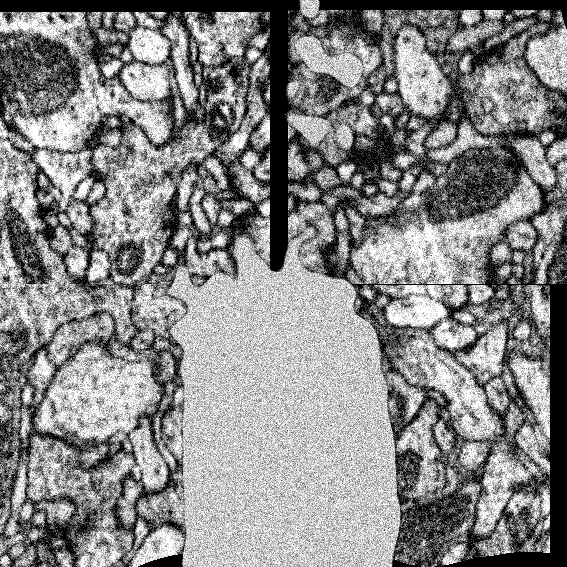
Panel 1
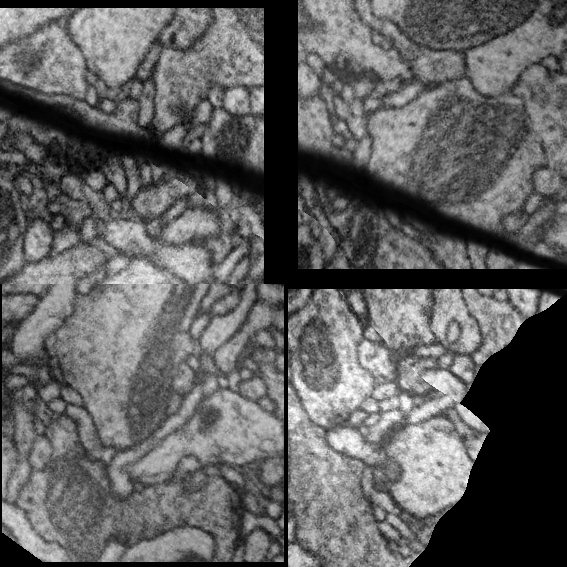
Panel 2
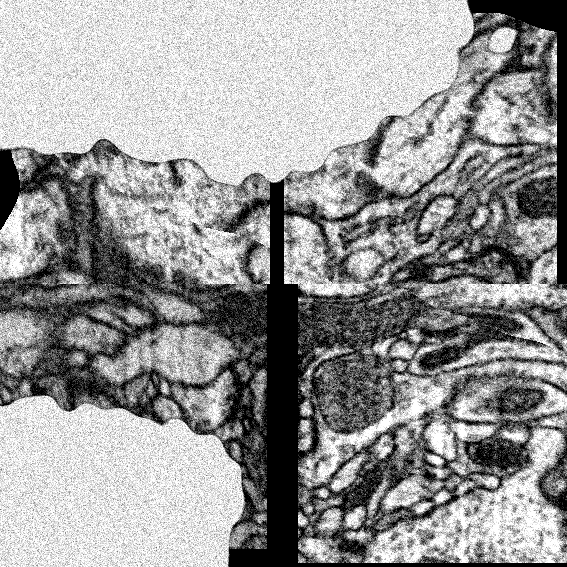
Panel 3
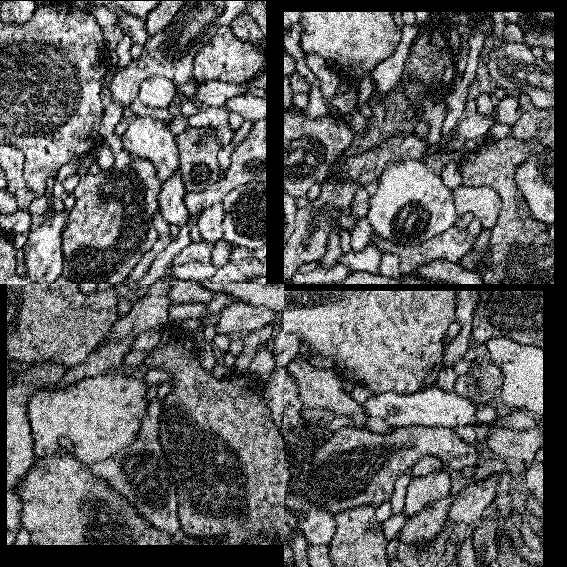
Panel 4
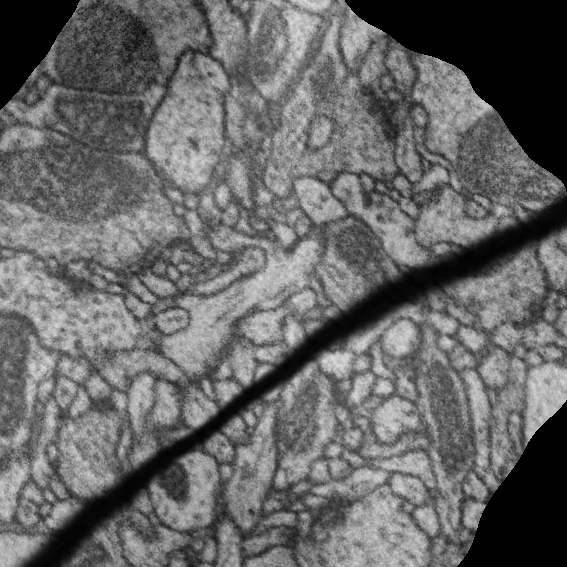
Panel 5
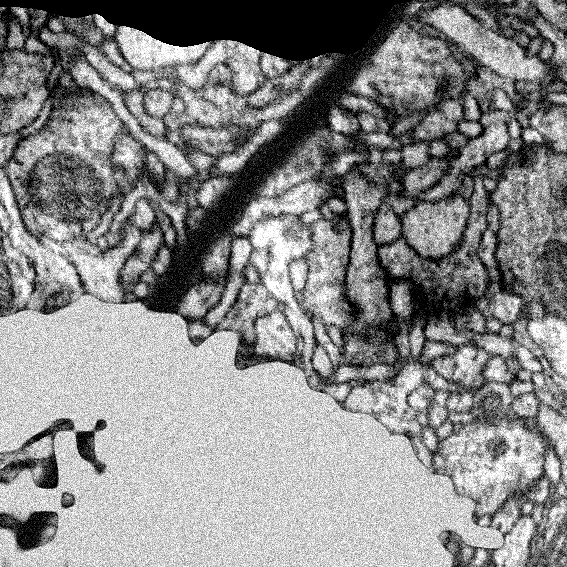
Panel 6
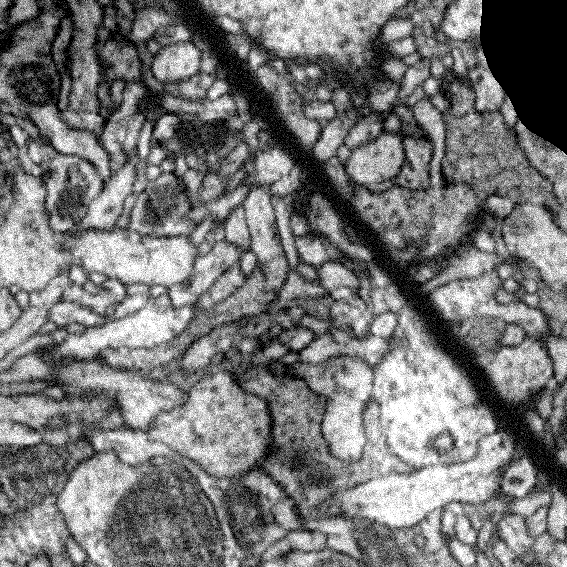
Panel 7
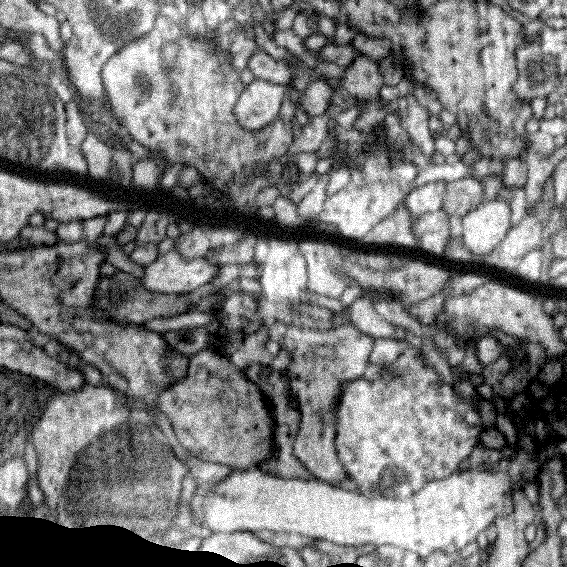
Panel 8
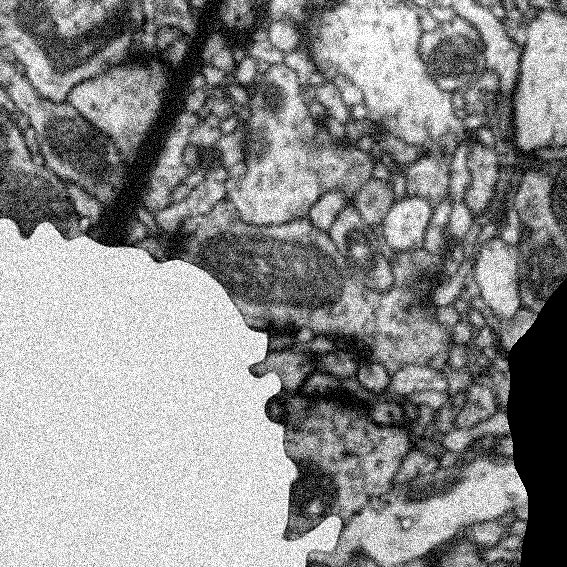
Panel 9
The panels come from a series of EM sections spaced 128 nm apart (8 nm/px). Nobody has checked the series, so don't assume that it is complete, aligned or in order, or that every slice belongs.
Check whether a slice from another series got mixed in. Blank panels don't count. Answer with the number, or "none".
3

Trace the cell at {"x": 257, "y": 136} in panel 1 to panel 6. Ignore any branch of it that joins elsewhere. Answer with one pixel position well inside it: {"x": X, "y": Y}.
{"x": 196, "y": 302}

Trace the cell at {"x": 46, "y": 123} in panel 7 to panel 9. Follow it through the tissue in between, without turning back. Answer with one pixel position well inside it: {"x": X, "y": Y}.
{"x": 65, "y": 15}

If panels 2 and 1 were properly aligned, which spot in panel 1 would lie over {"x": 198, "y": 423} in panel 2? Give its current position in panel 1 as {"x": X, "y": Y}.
{"x": 452, "y": 137}

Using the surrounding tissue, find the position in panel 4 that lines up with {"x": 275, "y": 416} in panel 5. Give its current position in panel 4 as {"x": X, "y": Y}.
{"x": 298, "y": 179}

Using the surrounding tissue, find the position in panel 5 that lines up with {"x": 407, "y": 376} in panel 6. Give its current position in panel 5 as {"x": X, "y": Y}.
{"x": 109, "y": 397}

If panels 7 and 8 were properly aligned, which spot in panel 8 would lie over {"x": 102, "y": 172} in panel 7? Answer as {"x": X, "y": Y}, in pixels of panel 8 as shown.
{"x": 130, "y": 172}

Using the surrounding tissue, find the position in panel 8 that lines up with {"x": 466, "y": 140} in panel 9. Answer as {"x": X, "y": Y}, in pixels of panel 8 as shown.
{"x": 547, "y": 156}

